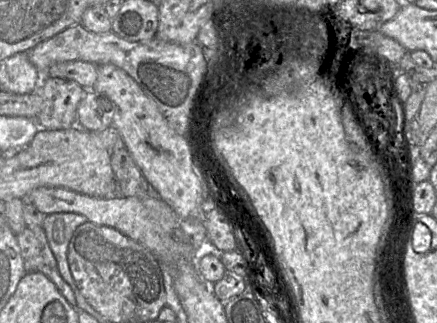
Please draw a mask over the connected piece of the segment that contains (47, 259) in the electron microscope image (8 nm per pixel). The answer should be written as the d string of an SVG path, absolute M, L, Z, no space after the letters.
M26 227L16 235L26 273L41 272L51 280L69 304L76 307L74 293L59 273L43 227Z

